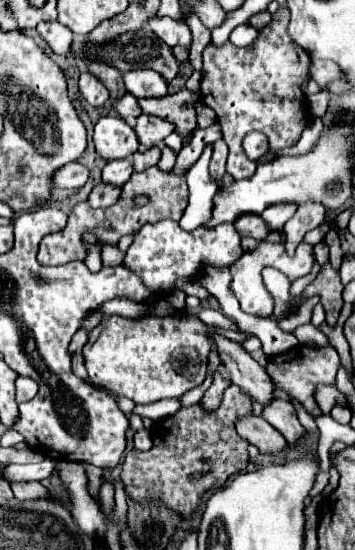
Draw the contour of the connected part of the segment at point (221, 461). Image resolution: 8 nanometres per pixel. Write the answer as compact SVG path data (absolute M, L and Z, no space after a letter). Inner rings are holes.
M230 384L218 410L208 412L202 404L180 408L176 414L154 422L152 448L148 452L132 450L122 462L120 478L132 500L152 498L164 502L170 510L188 518L198 508L206 490L222 488L228 476L248 464L248 442L234 428L234 420L252 414L252 400L238 386Z

